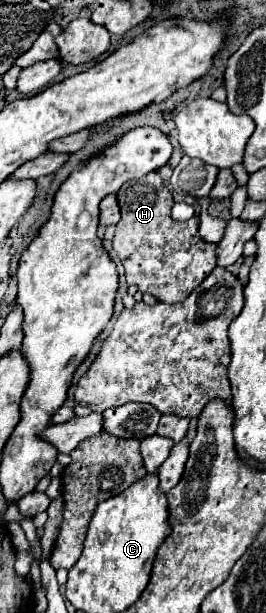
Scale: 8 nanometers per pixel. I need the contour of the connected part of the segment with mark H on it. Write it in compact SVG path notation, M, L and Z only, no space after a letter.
M158 172L126 182L118 190L118 204L122 218L116 224L112 244L124 264L126 282L136 284L142 294L150 292L158 302L182 302L216 268L218 244L210 244L200 238L200 218L176 222L170 216L174 198Z

